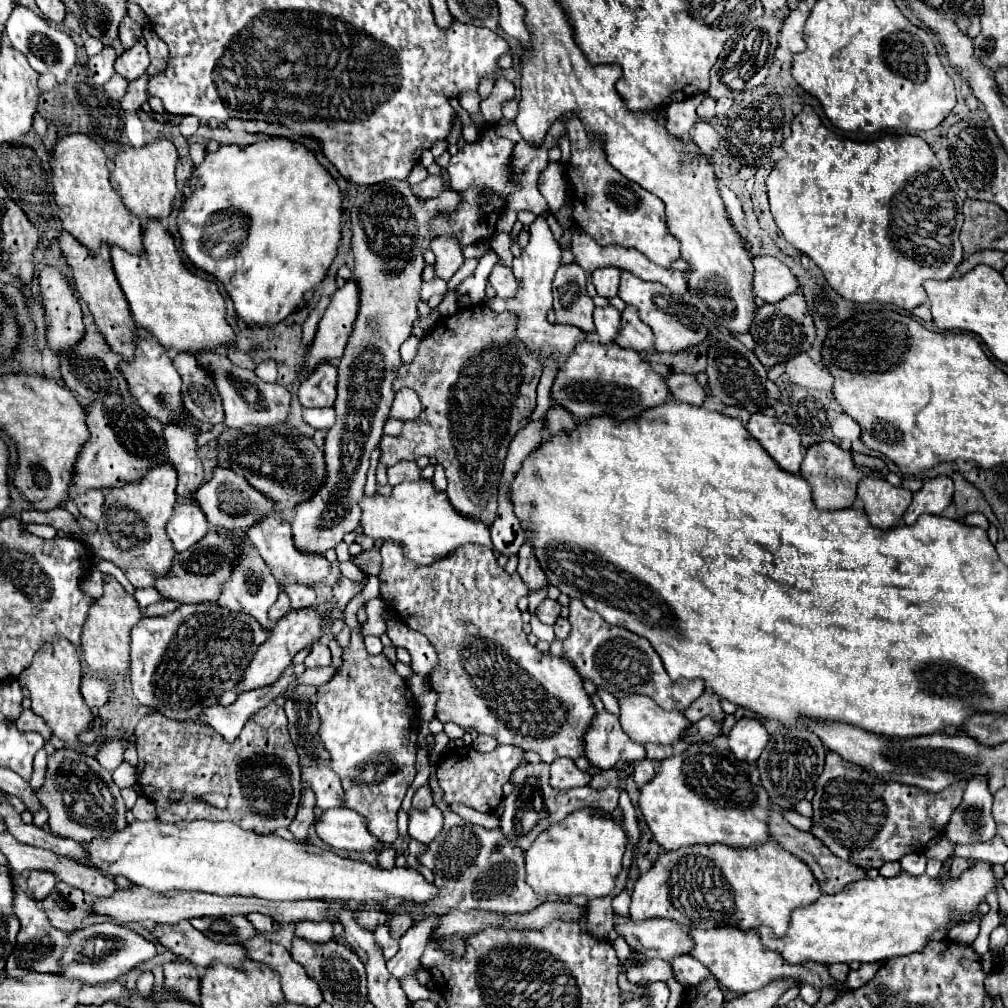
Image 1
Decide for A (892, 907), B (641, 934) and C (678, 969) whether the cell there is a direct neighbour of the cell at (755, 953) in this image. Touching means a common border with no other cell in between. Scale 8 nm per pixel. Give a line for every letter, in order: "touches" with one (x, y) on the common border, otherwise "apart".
A: touches (788, 962)
B: touches (692, 941)
C: touches (700, 963)

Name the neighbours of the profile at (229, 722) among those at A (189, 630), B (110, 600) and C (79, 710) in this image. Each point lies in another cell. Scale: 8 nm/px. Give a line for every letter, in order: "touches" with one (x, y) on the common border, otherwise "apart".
A: touches (204, 709)
B: apart
C: apart

